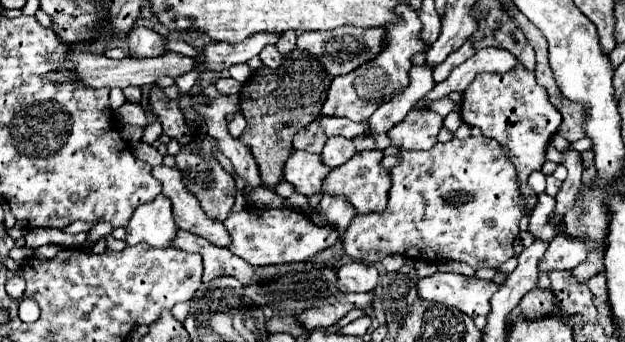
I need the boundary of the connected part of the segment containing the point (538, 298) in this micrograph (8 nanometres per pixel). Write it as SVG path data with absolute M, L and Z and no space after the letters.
M532 289L530 293L526 293L526 297L514 309L514 315L524 317L540 317L546 313L554 313L554 295L552 291L540 291L540 289Z

